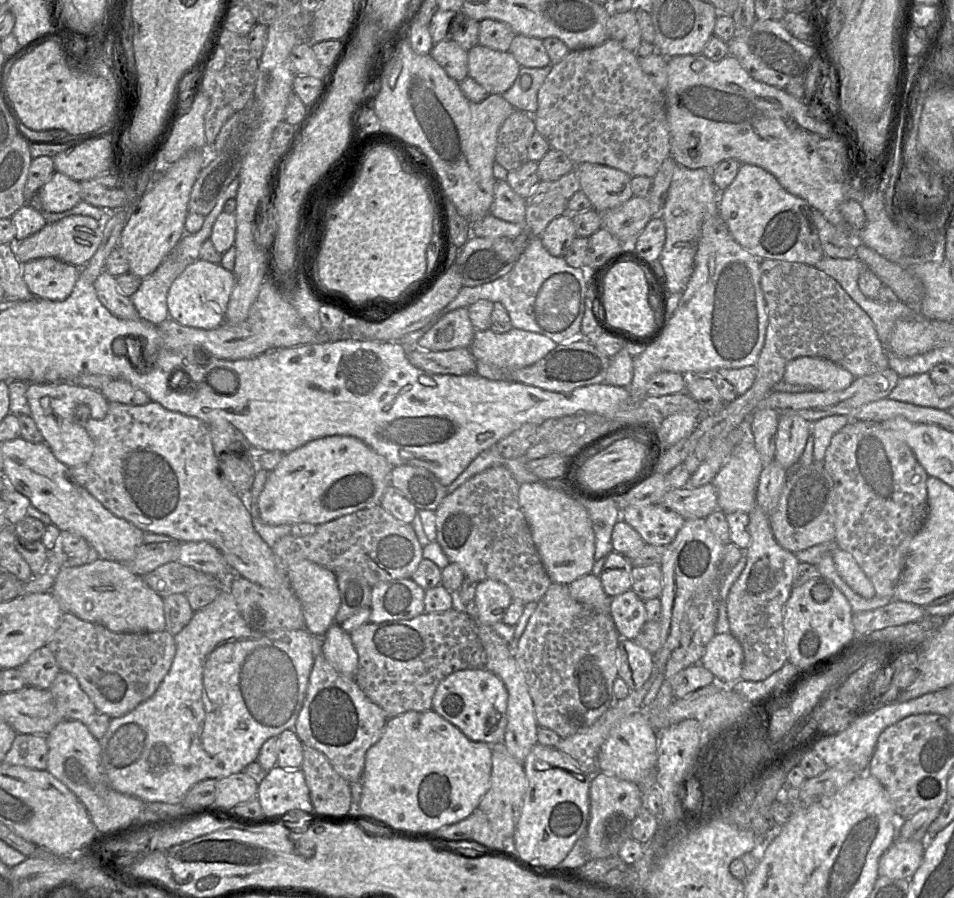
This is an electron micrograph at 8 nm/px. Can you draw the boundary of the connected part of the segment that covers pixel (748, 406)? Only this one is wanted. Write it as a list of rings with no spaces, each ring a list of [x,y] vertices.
[[[760,260],[759,269],[768,324],[764,346],[755,364],[756,377],[748,391],[718,413],[702,415],[688,437],[689,452],[683,462],[691,475],[707,457],[713,442],[751,417],[757,404],[783,380],[789,361],[802,356],[825,358],[848,370],[855,378],[889,366],[887,347],[880,341],[873,321],[835,279],[814,266],[782,260]]]

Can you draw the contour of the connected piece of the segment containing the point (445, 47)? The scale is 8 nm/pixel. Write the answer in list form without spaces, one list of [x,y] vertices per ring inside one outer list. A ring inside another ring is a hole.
[[[451,38],[435,43],[429,54],[457,82],[468,77],[468,51]]]

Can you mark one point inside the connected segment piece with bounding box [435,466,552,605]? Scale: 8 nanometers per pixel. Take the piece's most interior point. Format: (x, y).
(480, 526)

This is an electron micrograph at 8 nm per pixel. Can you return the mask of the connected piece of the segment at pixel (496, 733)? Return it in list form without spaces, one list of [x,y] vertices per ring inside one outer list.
[[[465,669],[451,673],[439,683],[433,696],[432,710],[455,725],[470,740],[496,744],[504,741],[507,725],[507,703],[507,689],[497,675],[486,669]]]

